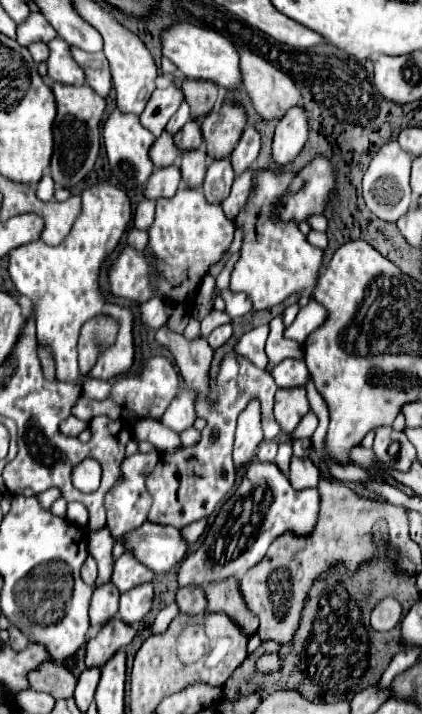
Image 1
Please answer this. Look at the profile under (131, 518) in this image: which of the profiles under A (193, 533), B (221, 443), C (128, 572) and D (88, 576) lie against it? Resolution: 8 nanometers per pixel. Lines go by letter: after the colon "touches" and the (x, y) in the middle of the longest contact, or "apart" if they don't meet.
A: apart
B: touches (147, 489)
C: apart
D: apart

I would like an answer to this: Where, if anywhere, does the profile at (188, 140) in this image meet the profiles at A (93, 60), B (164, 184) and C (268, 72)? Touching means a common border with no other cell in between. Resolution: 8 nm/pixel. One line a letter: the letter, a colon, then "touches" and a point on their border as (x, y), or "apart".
A: apart
B: apart
C: apart

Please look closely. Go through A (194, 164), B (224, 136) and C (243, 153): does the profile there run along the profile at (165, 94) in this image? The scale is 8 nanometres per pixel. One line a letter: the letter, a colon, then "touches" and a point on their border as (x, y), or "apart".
A: apart
B: apart
C: apart

